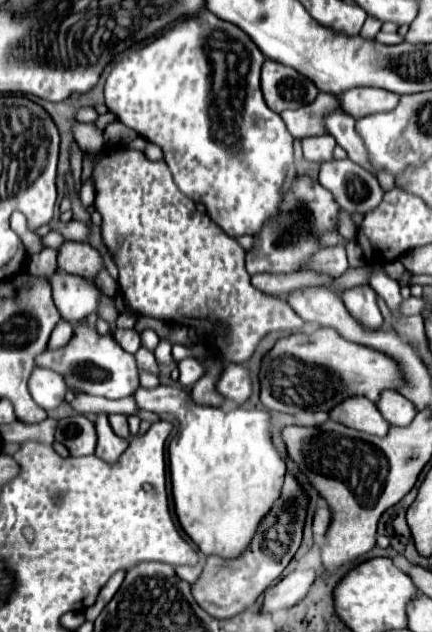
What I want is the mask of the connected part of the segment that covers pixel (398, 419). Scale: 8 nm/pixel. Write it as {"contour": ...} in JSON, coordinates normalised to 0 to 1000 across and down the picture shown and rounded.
{"contour":[[[889,617],[889,623],[880,623],[880,636],[870,636],[870,646],[880,655],[889,655],[889,665],[912,674],[944,674],[963,658],[954,636],[944,636],[917,617]]]}

